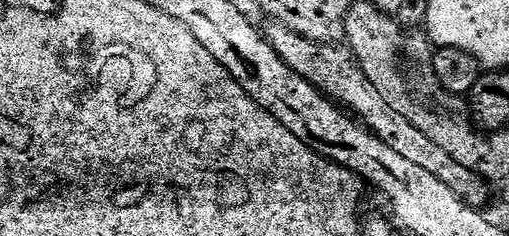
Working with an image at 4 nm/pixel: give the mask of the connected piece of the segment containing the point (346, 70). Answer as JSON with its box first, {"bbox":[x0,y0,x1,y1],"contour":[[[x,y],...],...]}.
{"bbox":[265,21,489,207],"contour":[[[271,21],[268,26],[268,29],[265,29],[265,36],[272,45],[273,51],[293,71],[301,75],[301,78],[315,85],[319,92],[330,98],[331,101],[346,106],[362,124],[377,135],[377,139],[381,139],[381,143],[393,147],[393,151],[397,151],[397,155],[402,155],[404,159],[412,161],[416,167],[429,171],[429,175],[433,175],[433,179],[441,179],[441,183],[445,183],[445,187],[449,187],[449,191],[458,195],[466,205],[483,207],[487,197],[489,198],[489,189],[483,178],[478,177],[473,171],[469,171],[469,167],[461,167],[461,163],[457,163],[457,159],[453,159],[453,155],[449,155],[449,151],[445,151],[439,144],[433,143],[433,139],[429,139],[429,135],[417,131],[417,127],[413,127],[413,123],[409,123],[409,119],[405,119],[405,115],[393,111],[393,107],[389,107],[389,103],[385,103],[385,99],[381,99],[377,87],[373,87],[373,83],[369,83],[365,71],[361,71],[359,62],[355,60],[355,54],[346,44],[320,45],[317,41],[310,41],[297,35],[297,31],[285,27],[279,21]]]}

